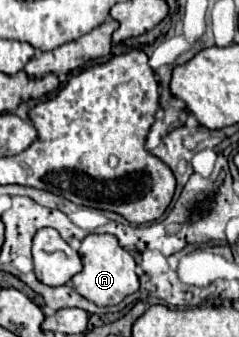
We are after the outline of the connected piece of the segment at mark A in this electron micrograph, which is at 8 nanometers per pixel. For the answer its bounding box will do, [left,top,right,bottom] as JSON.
[72,234,140,306]

